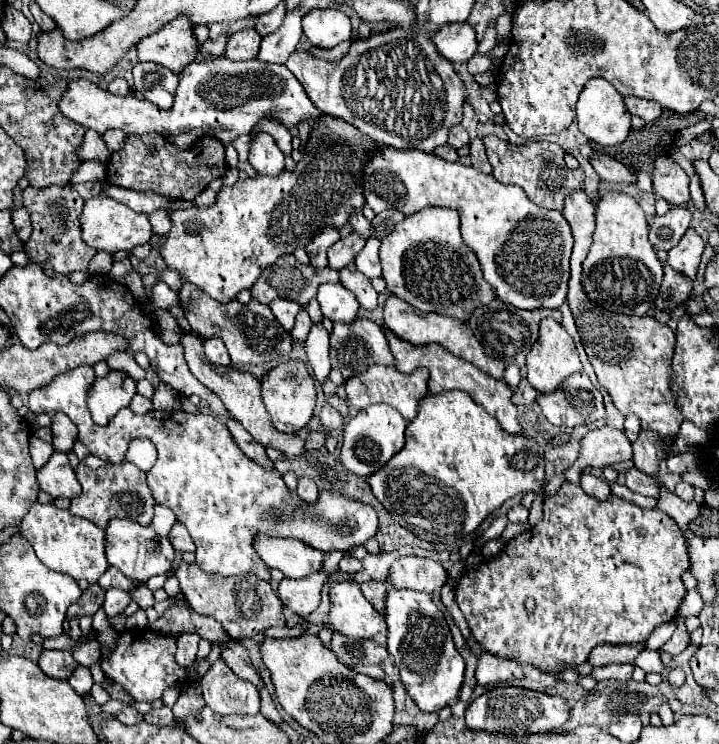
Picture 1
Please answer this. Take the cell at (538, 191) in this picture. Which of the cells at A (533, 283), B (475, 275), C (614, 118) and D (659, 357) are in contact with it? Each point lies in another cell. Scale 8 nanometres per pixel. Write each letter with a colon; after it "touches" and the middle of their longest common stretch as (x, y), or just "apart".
A: touches (525, 193)
B: apart
C: apart
D: touches (569, 193)

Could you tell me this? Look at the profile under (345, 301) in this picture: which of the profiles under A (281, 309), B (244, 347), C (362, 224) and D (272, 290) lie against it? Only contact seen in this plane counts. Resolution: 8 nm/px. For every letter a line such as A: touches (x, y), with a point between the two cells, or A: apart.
A: apart
B: apart
C: apart
D: touches (322, 283)

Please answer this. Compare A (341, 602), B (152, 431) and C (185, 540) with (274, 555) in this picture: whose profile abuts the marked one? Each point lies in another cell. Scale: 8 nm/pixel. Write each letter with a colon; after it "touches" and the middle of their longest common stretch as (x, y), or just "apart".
A: apart
B: touches (281, 538)
C: apart

